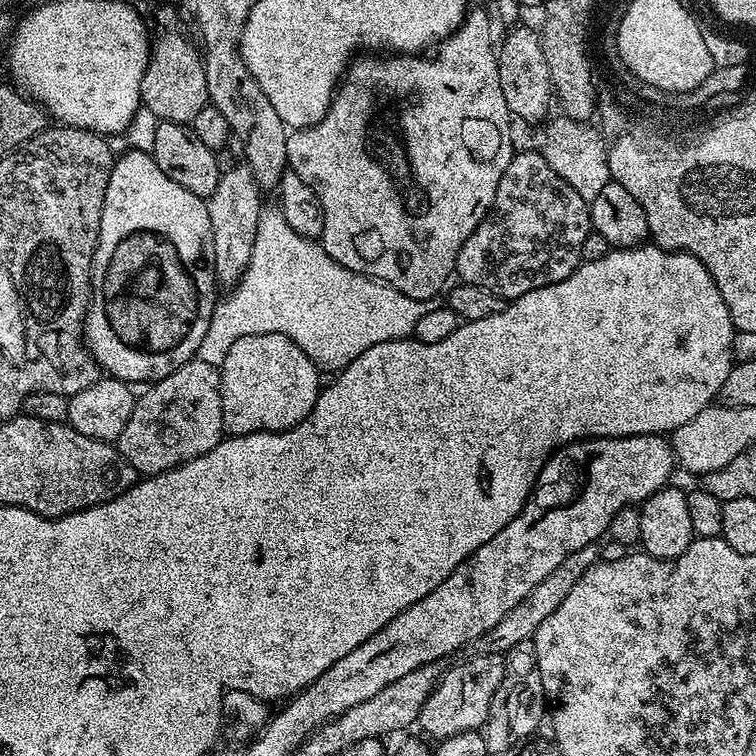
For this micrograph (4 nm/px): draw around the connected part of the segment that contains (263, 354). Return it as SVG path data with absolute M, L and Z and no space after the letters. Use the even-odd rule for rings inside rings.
M283 332L254 334L253 336L238 338L234 342L234 346L230 346L226 358L218 367L220 369L220 397L222 398L222 410L224 411L224 427L234 436L244 436L247 432L285 432L286 430L290 430L294 426L298 426L311 414L316 405L316 399L320 397L322 387L322 381L320 381L320 376L322 376L321 369L316 367L315 362L296 343L290 338L286 338Z

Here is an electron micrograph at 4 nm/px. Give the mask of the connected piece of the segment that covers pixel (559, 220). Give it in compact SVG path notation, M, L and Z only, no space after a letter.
M543 151L520 152L513 155L502 182L498 184L496 202L482 223L466 238L456 259L455 275L465 284L482 286L511 302L530 290L542 286L554 286L574 274L582 261L582 244L593 231L590 204L585 201L569 182L563 180L547 162Z

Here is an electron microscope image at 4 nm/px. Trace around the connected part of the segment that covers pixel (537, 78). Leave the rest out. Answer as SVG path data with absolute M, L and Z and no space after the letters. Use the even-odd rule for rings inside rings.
M513 27L498 48L499 85L506 98L508 111L519 121L538 122L547 119L547 112L554 102L553 86L548 63L542 46L542 38L537 29Z

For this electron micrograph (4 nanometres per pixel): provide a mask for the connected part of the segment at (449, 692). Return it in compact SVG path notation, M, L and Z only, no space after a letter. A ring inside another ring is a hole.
M472 654L469 660L464 660L461 664L456 664L448 673L441 675L436 682L436 689L426 698L426 702L420 711L418 728L425 732L425 737L433 736L436 742L446 740L452 735L460 732L475 732L483 729L490 714L490 702L502 682L504 673L504 658L500 654Z

